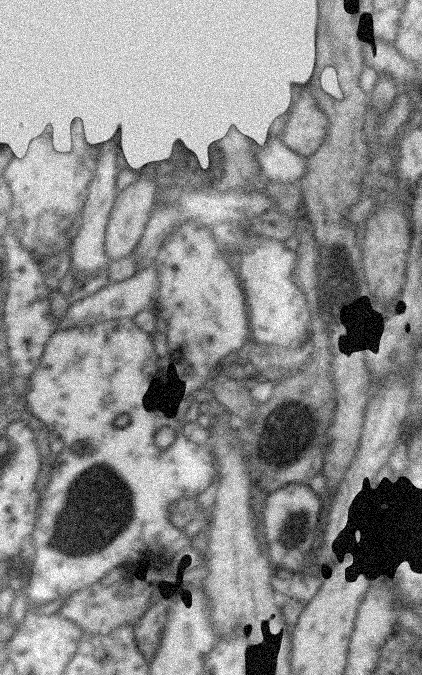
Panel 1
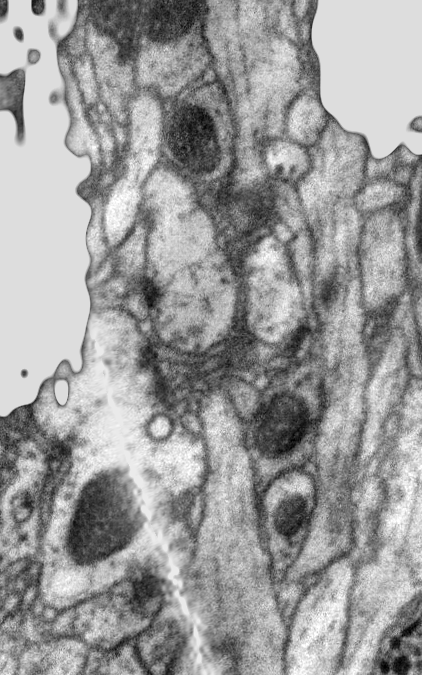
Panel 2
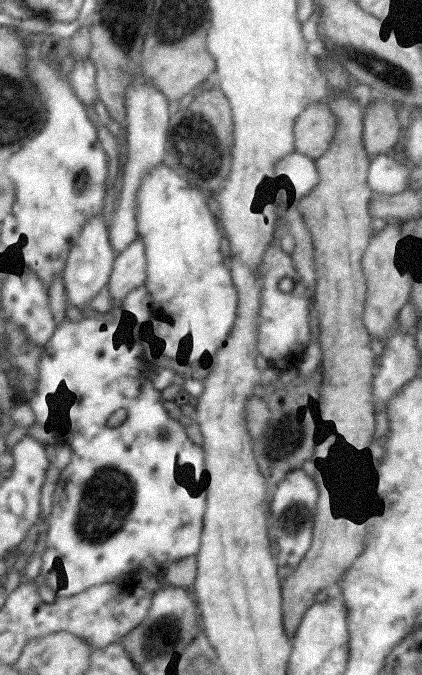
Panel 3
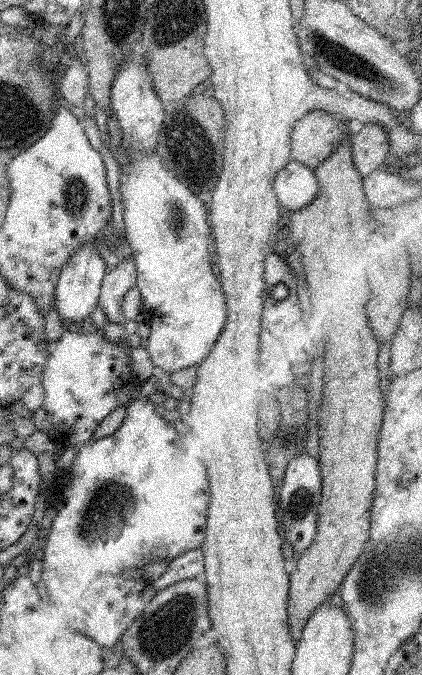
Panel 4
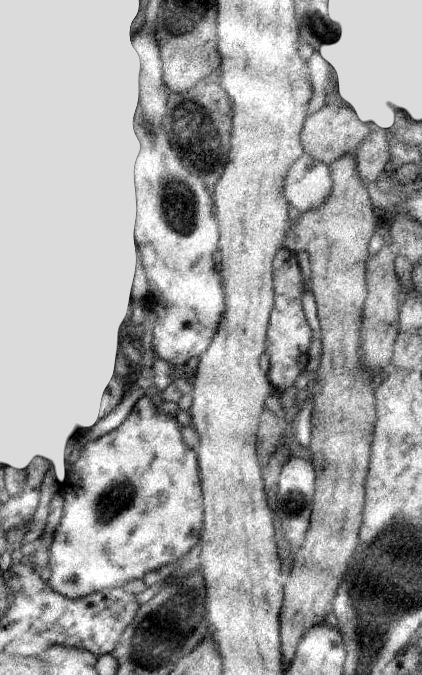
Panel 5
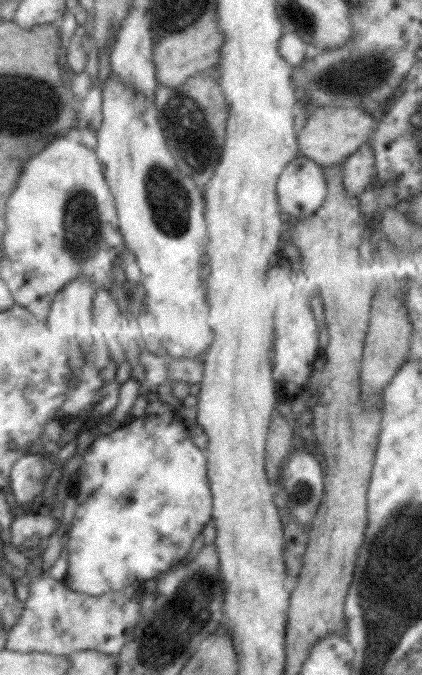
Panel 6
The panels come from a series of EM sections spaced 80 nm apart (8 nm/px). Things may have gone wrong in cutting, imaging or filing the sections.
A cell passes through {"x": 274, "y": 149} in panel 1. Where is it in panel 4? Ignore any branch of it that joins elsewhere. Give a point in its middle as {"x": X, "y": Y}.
{"x": 295, "y": 186}

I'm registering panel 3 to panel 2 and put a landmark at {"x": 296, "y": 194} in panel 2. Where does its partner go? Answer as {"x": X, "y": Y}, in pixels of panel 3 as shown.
{"x": 300, "y": 204}

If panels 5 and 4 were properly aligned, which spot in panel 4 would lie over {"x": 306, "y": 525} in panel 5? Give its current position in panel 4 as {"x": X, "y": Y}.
{"x": 312, "y": 518}

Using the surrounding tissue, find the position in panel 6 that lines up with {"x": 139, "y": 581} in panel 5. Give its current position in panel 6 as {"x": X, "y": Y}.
{"x": 147, "y": 580}

